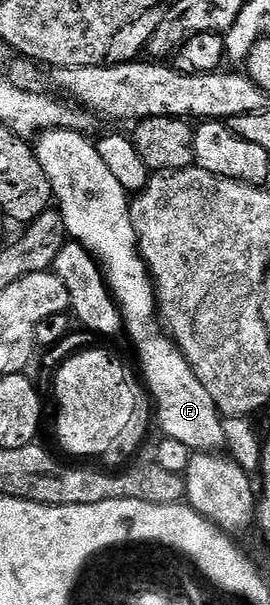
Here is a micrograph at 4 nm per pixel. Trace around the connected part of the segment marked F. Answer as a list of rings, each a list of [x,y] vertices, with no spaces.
[[[44,130],[34,143],[59,215],[65,220],[67,237],[80,242],[102,269],[107,289],[125,323],[125,334],[127,330],[139,353],[139,366],[155,401],[158,429],[168,438],[181,440],[193,452],[222,451],[226,447],[224,415],[219,413],[213,396],[209,396],[174,338],[157,321],[155,283],[139,252],[139,232],[128,191],[101,160],[98,145],[87,137],[78,130]]]

